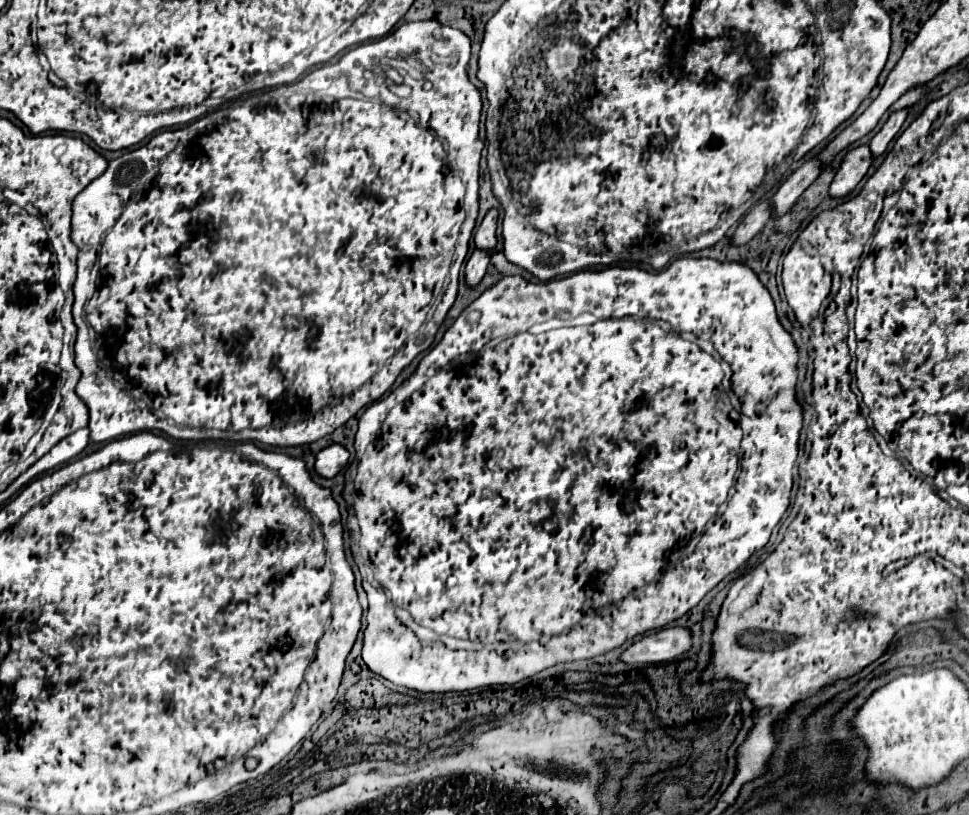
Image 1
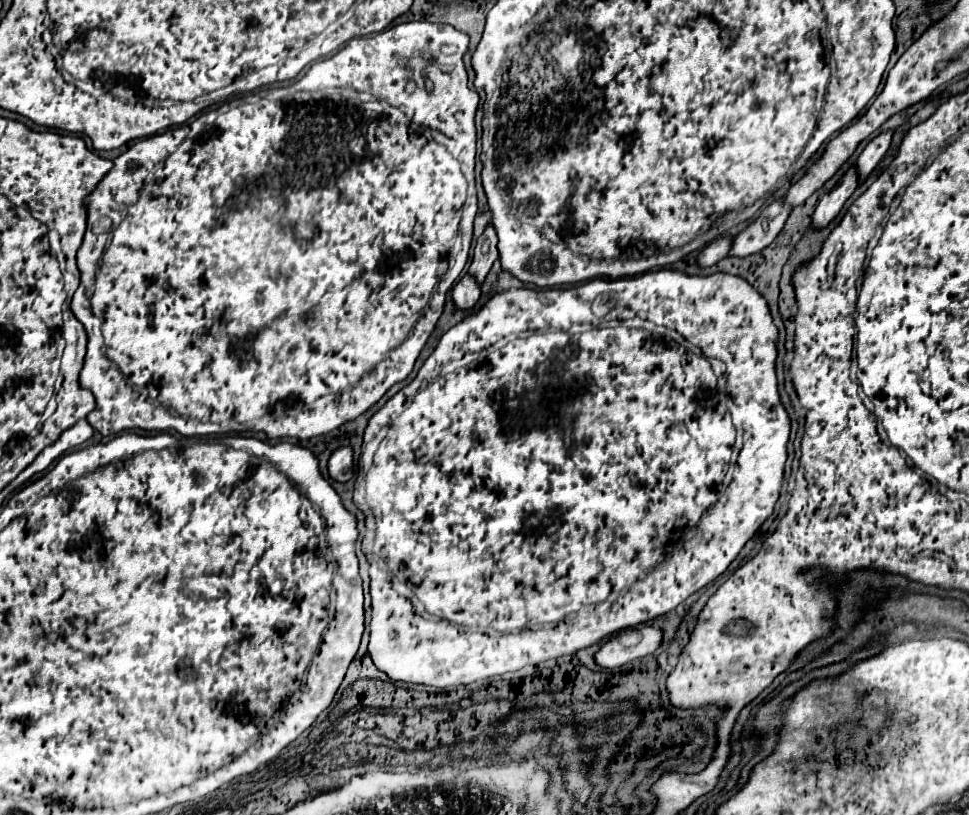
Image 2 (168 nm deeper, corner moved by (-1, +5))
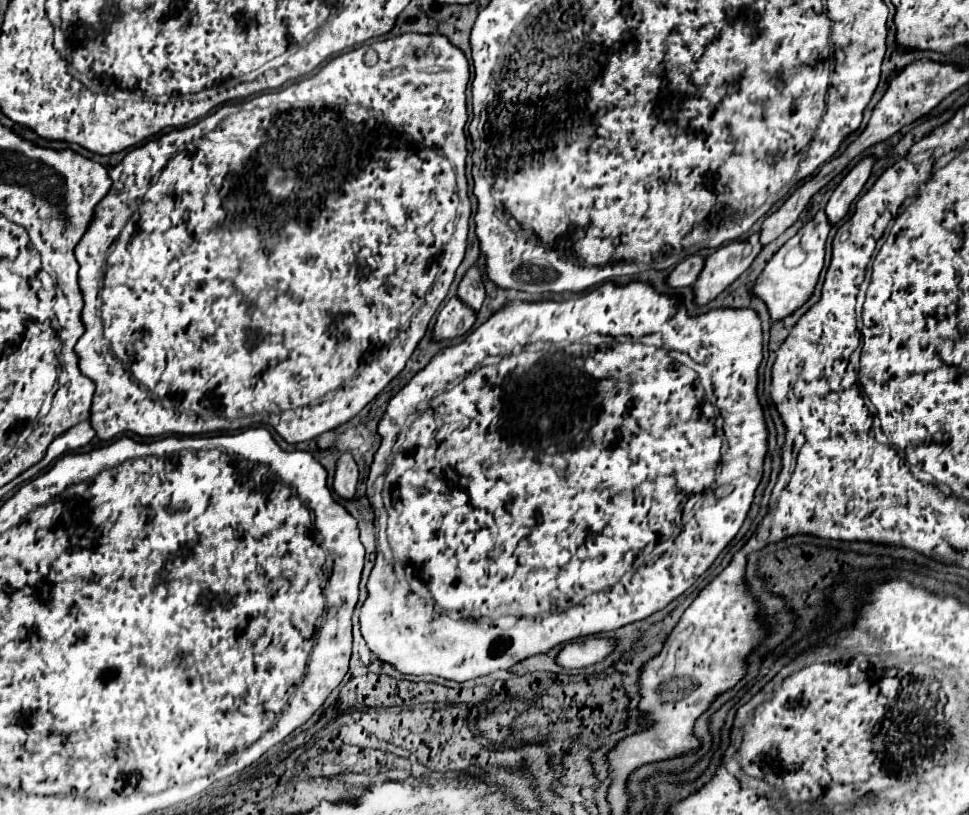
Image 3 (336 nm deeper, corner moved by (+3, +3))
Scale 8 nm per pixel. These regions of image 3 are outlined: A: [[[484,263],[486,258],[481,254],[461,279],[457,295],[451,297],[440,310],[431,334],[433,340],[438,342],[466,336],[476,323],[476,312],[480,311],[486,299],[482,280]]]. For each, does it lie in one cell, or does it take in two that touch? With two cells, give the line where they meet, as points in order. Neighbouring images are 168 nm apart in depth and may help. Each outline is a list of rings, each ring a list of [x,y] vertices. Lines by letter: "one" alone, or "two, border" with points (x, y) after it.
A: two, border (455, 296), (460, 298), (475, 312)

